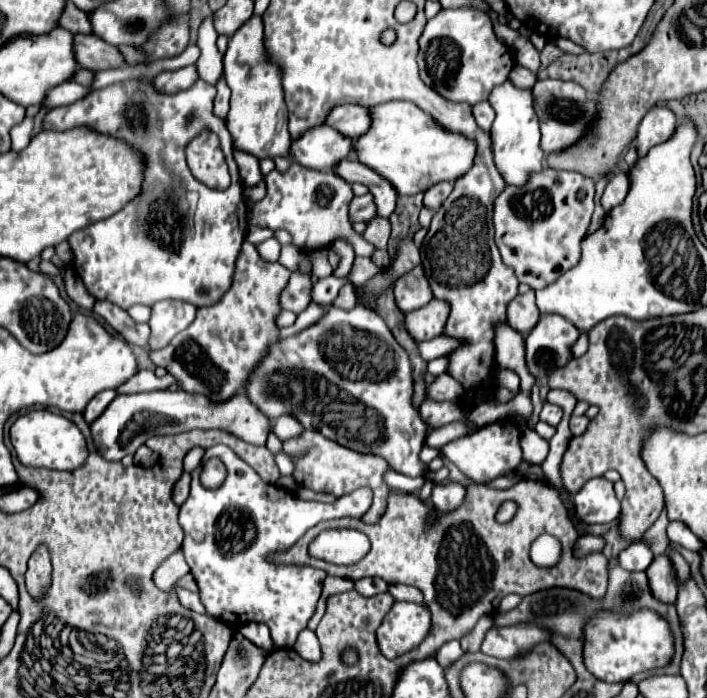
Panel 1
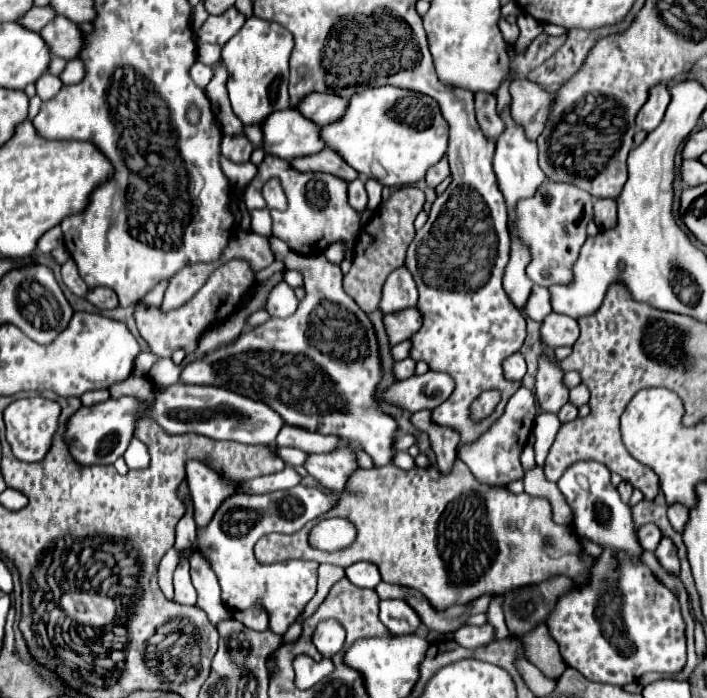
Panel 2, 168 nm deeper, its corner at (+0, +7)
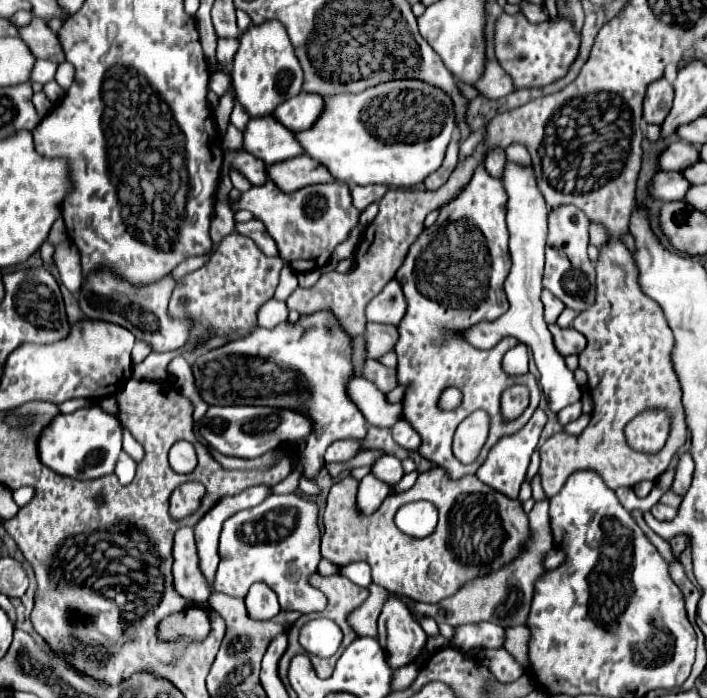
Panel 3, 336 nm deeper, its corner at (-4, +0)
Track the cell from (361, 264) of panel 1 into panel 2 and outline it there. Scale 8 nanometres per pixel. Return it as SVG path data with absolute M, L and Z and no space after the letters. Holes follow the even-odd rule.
M265 155L263 163L259 165L259 171L255 175L255 179L249 183L249 187L245 189L243 193L243 201L247 207L251 209L263 209L265 207L265 201L263 201L263 195L261 195L261 187L265 185L267 179L271 177L277 177L281 179L281 185L283 185L283 191L287 195L287 201L289 201L289 207L287 211L271 211L271 219L273 219L273 235L279 237L281 241L285 241L295 253L299 255L319 255L327 249L327 245L335 243L335 241L355 241L355 229L359 231L359 227L355 227L355 214L359 214L348 202L348 185L347 181L335 177L335 175L329 175L329 173L301 173L297 171L287 159L281 159L277 155Z

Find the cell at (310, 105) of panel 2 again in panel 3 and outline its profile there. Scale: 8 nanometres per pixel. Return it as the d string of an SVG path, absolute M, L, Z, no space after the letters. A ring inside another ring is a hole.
M301 92L287 102L279 104L273 112L273 118L281 122L285 128L297 132L305 130L305 126L313 126L313 118L321 112L321 96Z

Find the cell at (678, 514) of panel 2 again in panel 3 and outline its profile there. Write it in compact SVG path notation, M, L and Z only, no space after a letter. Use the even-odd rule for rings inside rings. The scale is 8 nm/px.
M657 502L657 504L651 508L651 514L653 514L657 520L673 520L675 514L677 514L677 510L671 508L671 506L665 506L665 504L661 504L661 502Z

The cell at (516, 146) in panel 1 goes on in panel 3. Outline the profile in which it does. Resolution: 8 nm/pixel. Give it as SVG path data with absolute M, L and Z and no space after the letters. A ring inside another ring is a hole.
M505 166L503 174L503 186L509 196L509 212L507 212L507 226L509 226L509 250L511 250L511 272L505 282L505 292L509 298L511 308L493 322L479 322L473 328L465 330L461 334L463 340L467 340L475 348L493 348L499 338L503 336L515 336L519 342L527 344L531 348L535 364L539 368L539 384L547 398L547 404L553 412L559 412L561 408L579 402L581 400L581 388L573 378L573 372L565 366L565 358L555 350L551 332L547 330L547 324L543 320L543 302L541 302L541 278L543 278L543 260L545 260L545 240L547 240L547 206L545 198L541 198L541 192L537 192L537 184L533 182L533 170L523 166Z

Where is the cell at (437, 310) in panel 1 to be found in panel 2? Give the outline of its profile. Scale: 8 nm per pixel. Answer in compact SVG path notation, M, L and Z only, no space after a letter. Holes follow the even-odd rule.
M409 307L405 311L395 311L395 313L389 313L383 317L385 321L385 327L387 327L387 335L389 335L389 341L393 345L405 341L405 339L411 339L417 329L421 329L423 321L421 321L421 313L417 307Z

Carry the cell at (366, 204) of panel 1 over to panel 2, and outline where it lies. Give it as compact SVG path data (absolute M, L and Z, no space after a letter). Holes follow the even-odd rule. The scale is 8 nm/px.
M355 179L349 183L349 205L355 211L363 211L367 209L367 193L365 193L365 179Z

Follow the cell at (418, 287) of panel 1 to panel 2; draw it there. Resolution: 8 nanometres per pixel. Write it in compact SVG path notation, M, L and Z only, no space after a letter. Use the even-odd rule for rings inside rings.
M399 267L387 277L383 285L383 297L381 297L379 307L383 313L393 313L405 307L415 307L417 299L419 299L419 291L417 291L417 285L409 269Z

